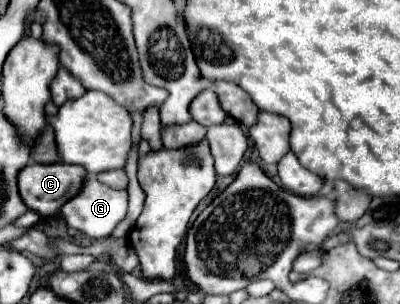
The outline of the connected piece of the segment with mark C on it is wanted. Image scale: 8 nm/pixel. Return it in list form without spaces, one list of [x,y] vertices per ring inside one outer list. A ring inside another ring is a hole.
[[[62,162],[54,164],[28,164],[18,172],[18,192],[22,202],[38,212],[40,216],[54,216],[68,198],[72,198],[72,190],[80,190],[80,182],[84,180],[86,172],[82,166],[68,166]]]

